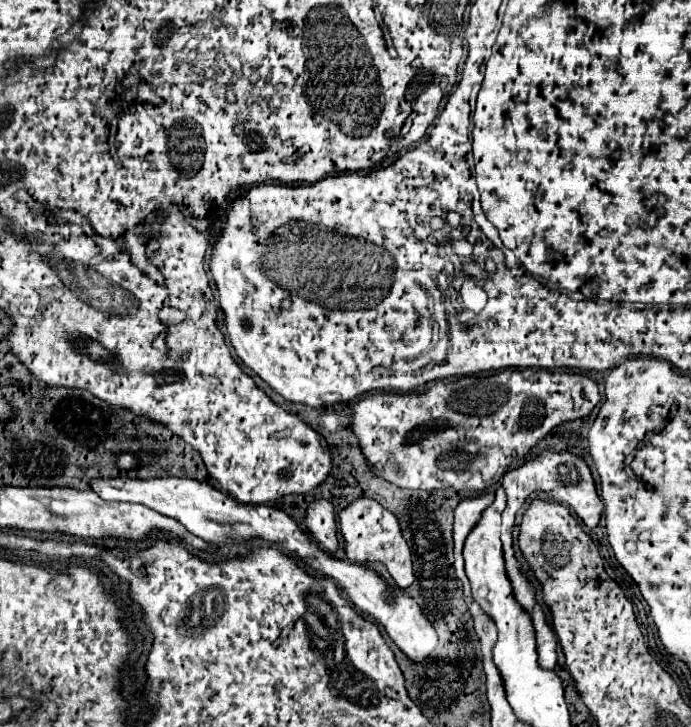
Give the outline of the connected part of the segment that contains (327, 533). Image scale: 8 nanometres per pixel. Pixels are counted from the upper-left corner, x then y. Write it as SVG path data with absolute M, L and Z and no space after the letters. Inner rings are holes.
M315 500L307 508L305 528L325 552L333 554L337 550L337 522L333 504L329 500Z

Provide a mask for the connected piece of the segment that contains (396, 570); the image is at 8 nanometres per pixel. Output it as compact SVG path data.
M359 496L347 508L339 512L340 533L345 541L345 554L351 562L369 564L383 562L397 584L413 584L413 564L411 564L411 548L401 536L398 518L383 508L373 498Z

